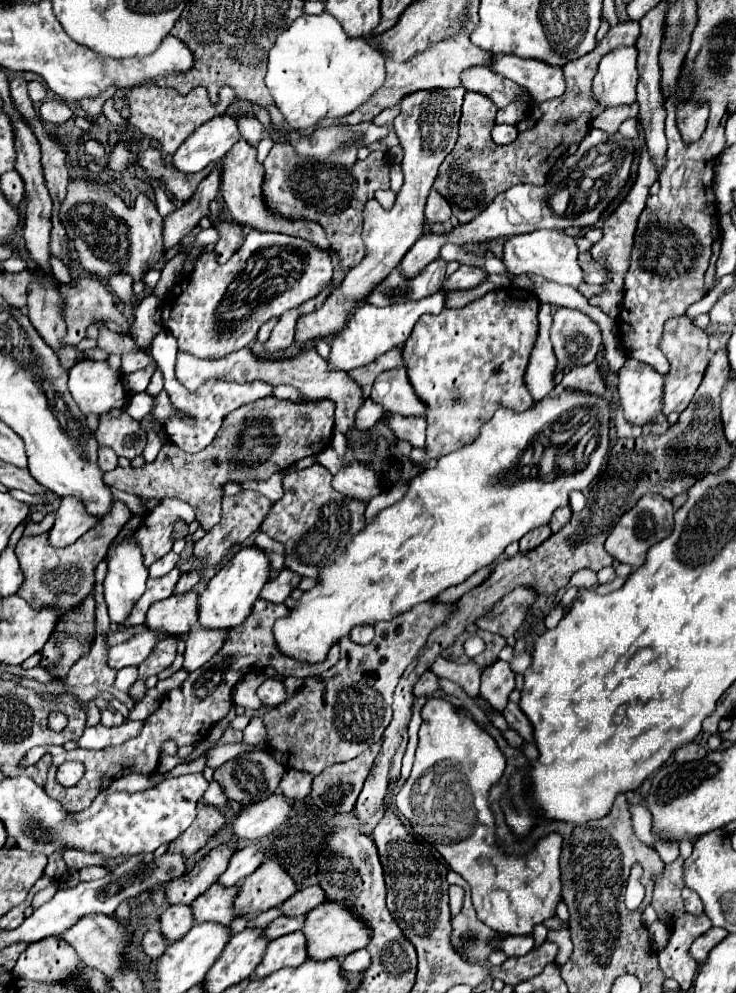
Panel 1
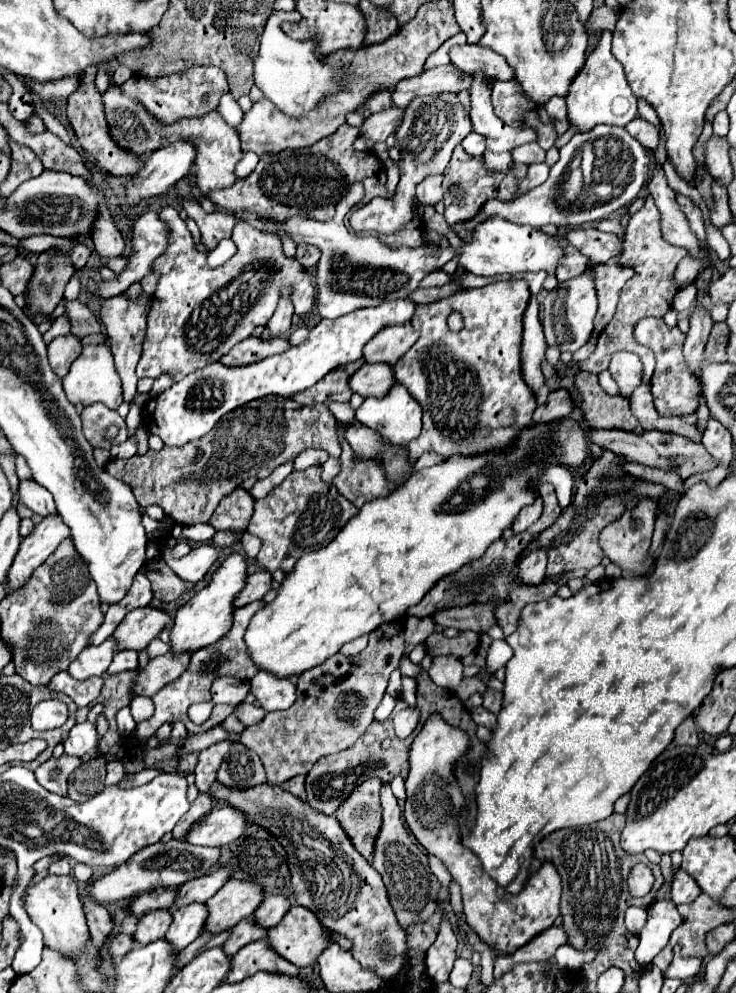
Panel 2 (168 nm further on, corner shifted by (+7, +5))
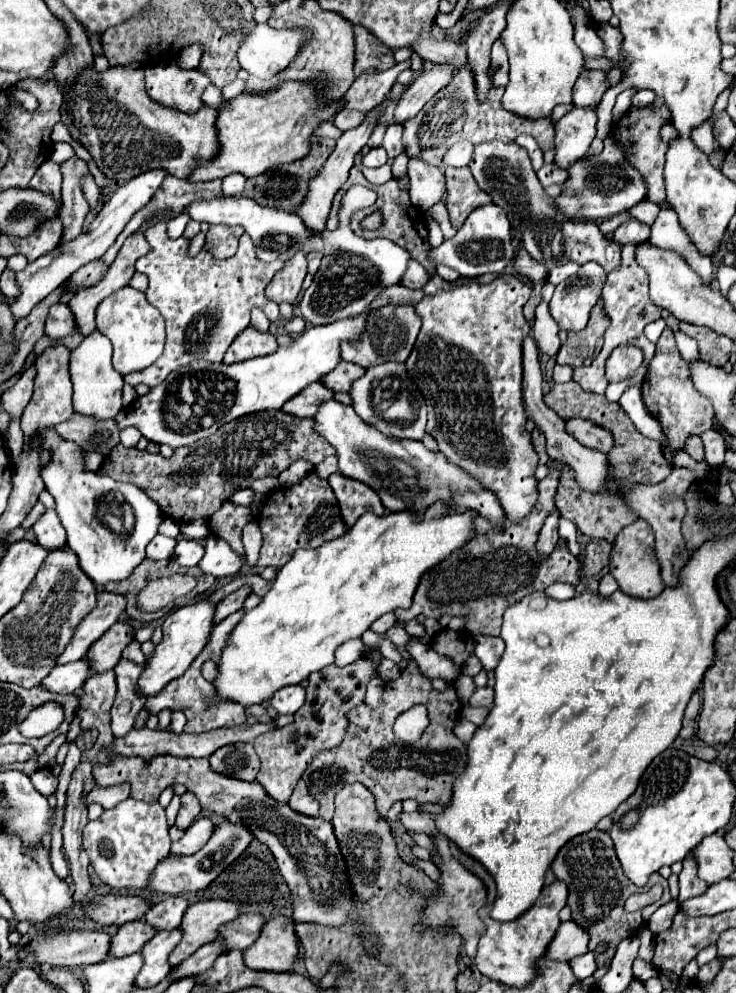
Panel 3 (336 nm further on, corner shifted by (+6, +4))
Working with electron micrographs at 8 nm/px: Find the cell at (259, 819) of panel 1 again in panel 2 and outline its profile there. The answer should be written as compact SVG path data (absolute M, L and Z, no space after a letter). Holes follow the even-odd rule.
M221 807L221 809L213 809L209 815L199 819L187 833L185 841L191 845L221 847L241 837L243 831L245 831L243 813L231 807Z

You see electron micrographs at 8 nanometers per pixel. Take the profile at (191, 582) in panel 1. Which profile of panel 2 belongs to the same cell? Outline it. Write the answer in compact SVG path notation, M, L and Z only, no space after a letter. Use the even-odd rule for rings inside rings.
M169 537L161 549L161 557L183 581L191 581L191 583L201 581L219 557L219 551L213 543L203 543L203 545L195 547L189 555L177 559L171 555L173 545L175 545L175 539Z

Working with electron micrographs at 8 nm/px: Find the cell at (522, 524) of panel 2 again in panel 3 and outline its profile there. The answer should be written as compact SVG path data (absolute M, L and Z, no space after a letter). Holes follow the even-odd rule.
M502 274L490 284L470 280L460 288L424 296L418 304L420 308L416 306L416 314L422 318L422 330L412 354L404 362L428 406L426 432L438 442L448 462L472 474L498 496L510 522L522 522L538 498L538 480L534 478L538 454L526 430L526 406L522 402L522 342L530 332L522 308L530 292L532 288L520 278Z

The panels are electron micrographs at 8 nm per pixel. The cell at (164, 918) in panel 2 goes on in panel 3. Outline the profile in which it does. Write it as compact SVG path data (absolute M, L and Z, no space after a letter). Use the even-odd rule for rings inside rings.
M134 920L134 922L122 924L112 938L110 954L120 958L120 956L140 952L144 948L144 942L148 942L148 938L152 938L152 934L156 934L156 932L144 920Z

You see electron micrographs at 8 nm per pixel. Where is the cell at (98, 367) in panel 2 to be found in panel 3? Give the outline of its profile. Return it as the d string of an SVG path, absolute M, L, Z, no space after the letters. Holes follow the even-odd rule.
M98 330L86 336L84 342L76 350L72 350L70 378L74 384L74 412L104 420L104 418L114 418L122 410L124 378L120 372L114 370L110 358L112 358L112 344Z

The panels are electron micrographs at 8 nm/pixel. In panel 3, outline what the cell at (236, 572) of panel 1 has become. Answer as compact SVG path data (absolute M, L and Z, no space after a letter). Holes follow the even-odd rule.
M202 598L194 604L178 608L176 612L166 616L166 620L162 624L162 632L164 632L162 644L156 646L152 658L146 662L146 670L140 676L140 682L138 682L138 690L144 696L158 694L170 680L182 676L188 670L188 666L196 660L200 650L204 650L204 646L208 644L208 638L214 630L214 614L216 614L216 604L210 602L208 598Z

